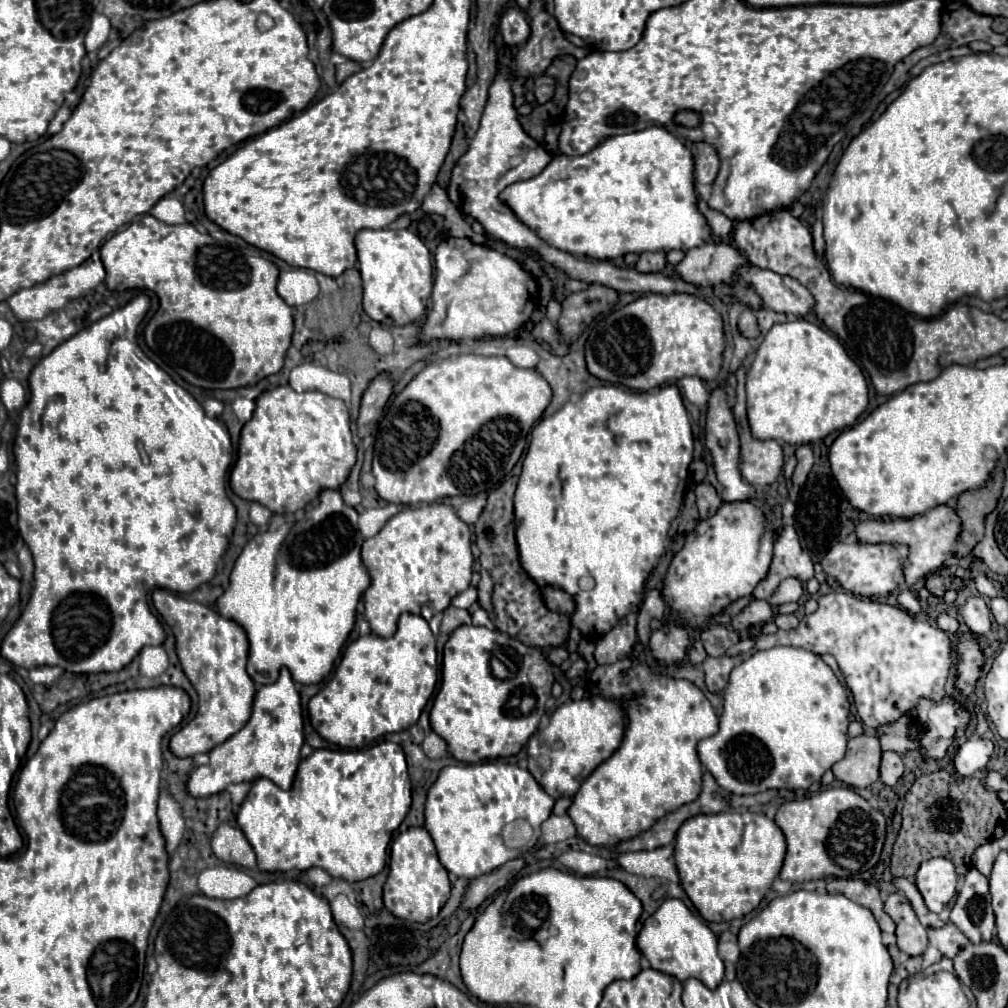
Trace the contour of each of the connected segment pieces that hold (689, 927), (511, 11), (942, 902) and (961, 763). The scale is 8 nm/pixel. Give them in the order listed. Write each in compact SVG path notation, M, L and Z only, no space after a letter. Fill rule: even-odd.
M666 900L642 926L636 938L636 946L642 956L648 958L654 970L670 974L684 982L686 978L702 980L710 990L714 990L724 980L724 962L718 956L718 940L706 922L694 916L682 900Z
M508 8L500 18L500 34L510 48L526 44L530 36L530 24L526 22L526 14L520 12L520 8Z
M930 858L916 872L916 888L920 890L926 908L940 914L956 894L958 876L954 864L946 858Z
M970 738L968 742L964 742L958 748L958 752L954 756L956 776L966 778L966 776L972 776L974 772L986 768L992 752L994 752L992 740L986 740L986 738Z

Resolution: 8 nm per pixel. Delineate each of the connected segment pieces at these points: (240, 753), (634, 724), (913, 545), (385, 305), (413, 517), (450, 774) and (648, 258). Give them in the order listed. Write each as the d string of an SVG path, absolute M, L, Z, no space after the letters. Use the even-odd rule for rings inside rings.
M286 668L280 670L280 678L272 684L262 686L256 692L254 708L248 724L230 736L226 742L218 744L210 750L210 762L206 766L198 766L186 788L192 796L212 796L226 790L232 782L252 782L256 778L266 776L282 790L290 790L296 768L300 764L300 748L304 744L304 724L302 724L302 706L300 694L294 688L294 680Z
M626 658L610 666L596 666L590 676L590 686L594 694L614 698L624 704L628 712L628 726L624 732L624 740L620 748L604 760L582 784L578 794L574 796L568 814L576 824L578 834L592 846L616 846L622 840L630 840L640 832L648 830L656 820L666 816L668 812L678 810L684 804L690 804L700 794L702 784L702 766L696 754L696 744L702 738L718 732L718 718L714 714L712 704L704 696L704 692L688 680L662 678L638 660Z
M942 504L926 514L918 514L914 518L874 518L856 526L856 536L860 542L884 542L884 544L908 544L910 546L910 566L906 568L906 582L912 586L920 576L936 572L944 566L948 556L954 552L954 544L958 542L958 532L962 532L962 522L954 512L954 506Z
M360 230L356 234L358 264L364 282L364 310L366 314L384 326L406 326L420 320L426 312L432 294L432 260L430 250L410 230Z
M422 504L414 508L404 508L396 516L392 516L386 526L372 538L364 540L362 544L362 562L370 572L370 586L364 592L364 606L366 606L366 620L370 628L378 636L394 636L396 624L400 614L420 614L430 620L434 614L446 610L454 596L464 592L472 580L472 540L470 528L462 522L456 510L448 504Z
M503 760L483 761L476 764L458 763L446 766L426 798L426 830L430 832L442 866L460 876L476 878L494 868L522 856L540 838L540 824L552 814L554 800L530 776L528 770Z
M644 252L636 264L638 272L662 272L666 268L664 252Z

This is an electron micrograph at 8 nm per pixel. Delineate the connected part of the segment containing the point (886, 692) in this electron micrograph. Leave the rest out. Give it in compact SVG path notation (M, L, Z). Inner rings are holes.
M842 590L824 594L818 600L818 610L804 616L798 628L760 634L754 652L772 646L796 646L814 654L832 654L854 696L862 724L870 728L894 722L900 714L914 708L920 696L940 700L954 666L952 640L944 630L910 616L902 608L856 598Z

